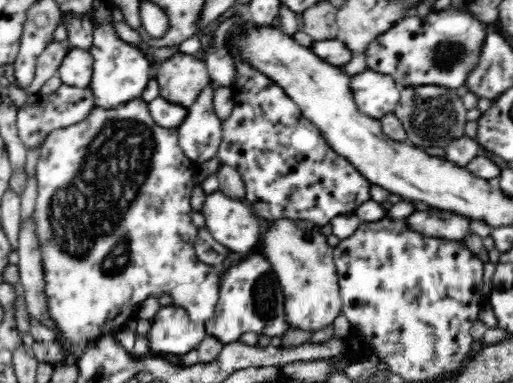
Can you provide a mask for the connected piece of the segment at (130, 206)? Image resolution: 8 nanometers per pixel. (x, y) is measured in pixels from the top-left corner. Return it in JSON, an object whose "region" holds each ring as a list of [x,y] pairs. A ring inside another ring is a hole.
{"region":[[[139,97],[115,108],[93,107],[81,122],[49,132],[40,149],[41,154],[36,164],[38,195],[32,216],[34,216],[39,243],[41,243],[43,271],[45,271],[45,293],[47,293],[51,317],[57,323],[57,329],[67,339],[71,338],[74,341],[92,341],[107,335],[117,336],[143,301],[150,296],[153,296],[156,300],[165,294],[171,295],[175,299],[175,306],[185,309],[191,320],[206,324],[214,316],[219,299],[220,280],[216,266],[209,266],[200,262],[195,253],[194,245],[196,244],[198,228],[191,220],[194,210],[191,207],[190,200],[197,165],[193,160],[188,159],[182,151],[178,143],[178,128],[159,126],[152,119],[148,102]]]}

